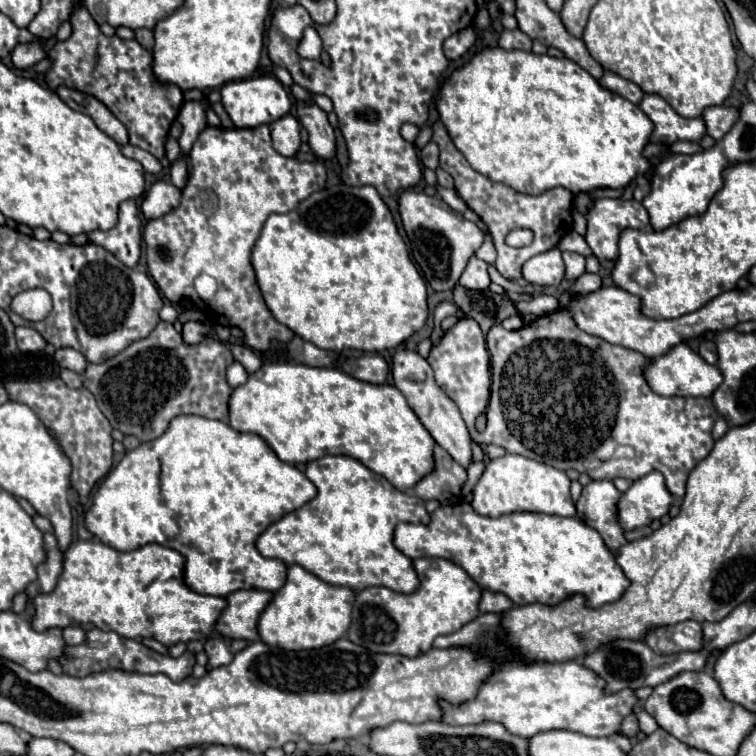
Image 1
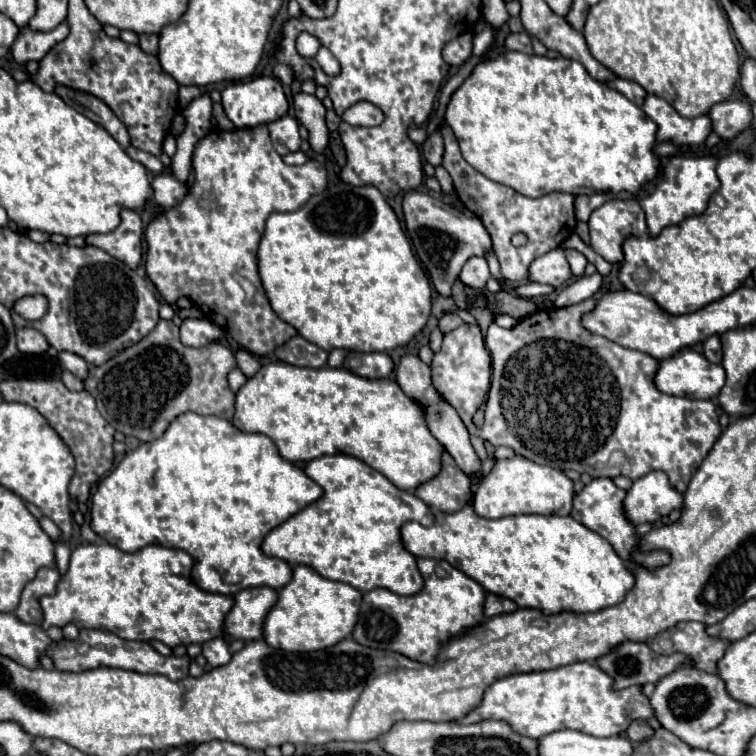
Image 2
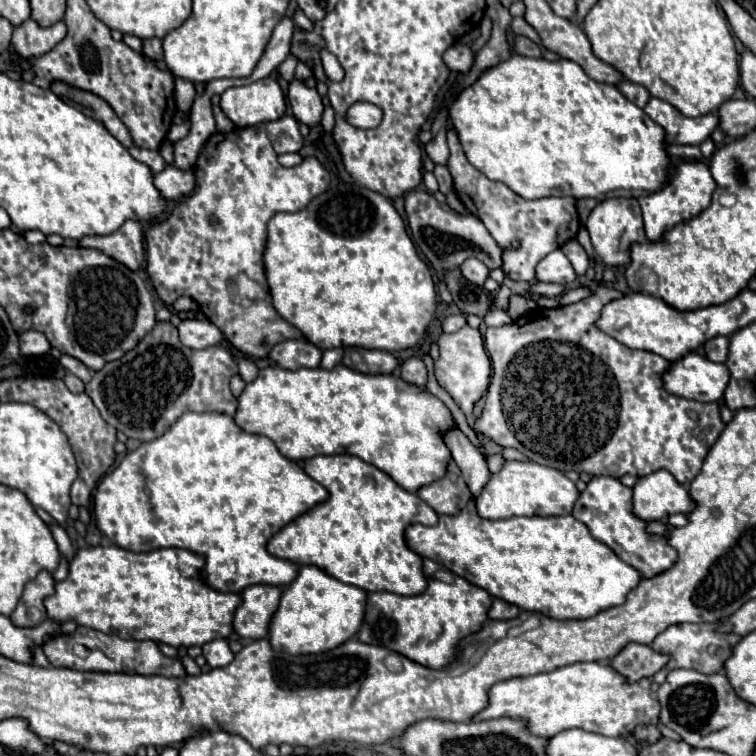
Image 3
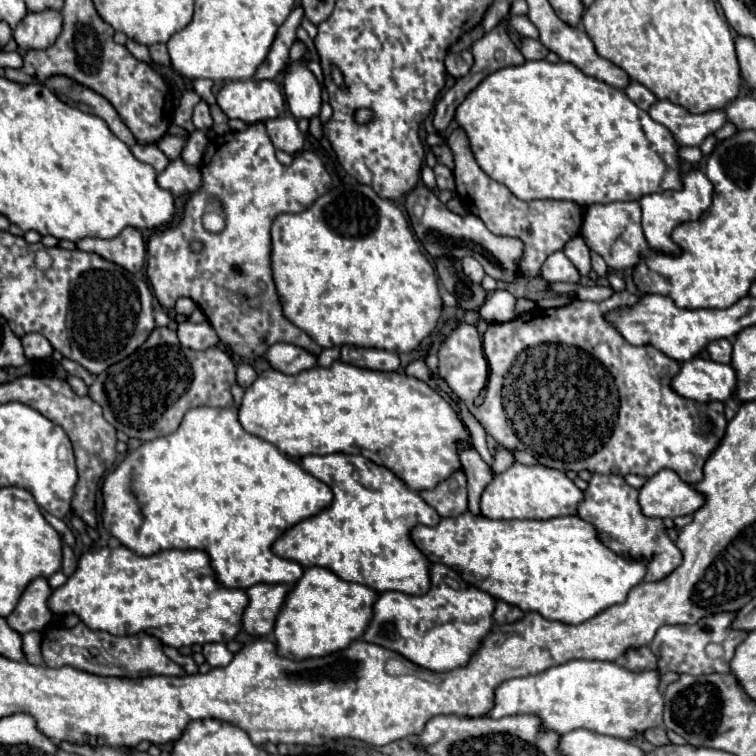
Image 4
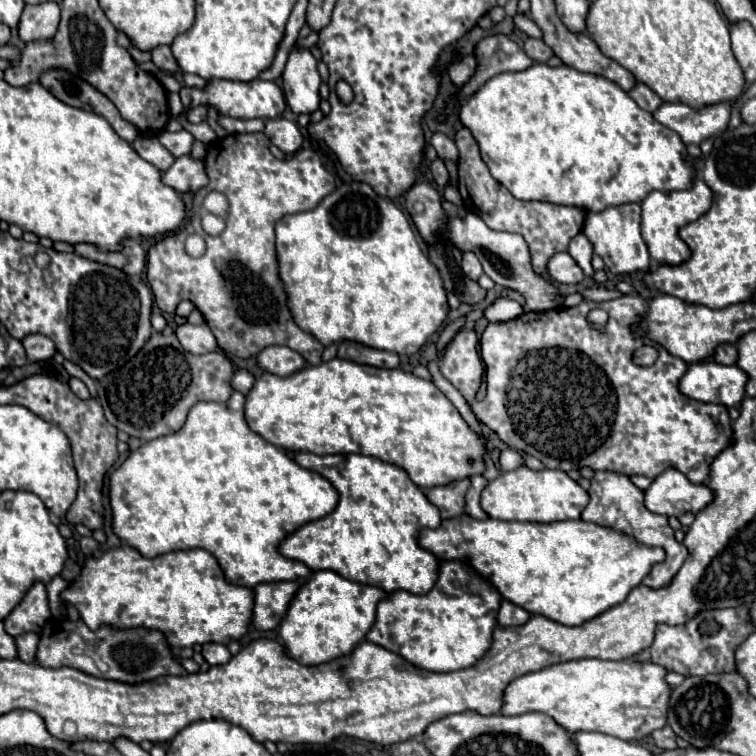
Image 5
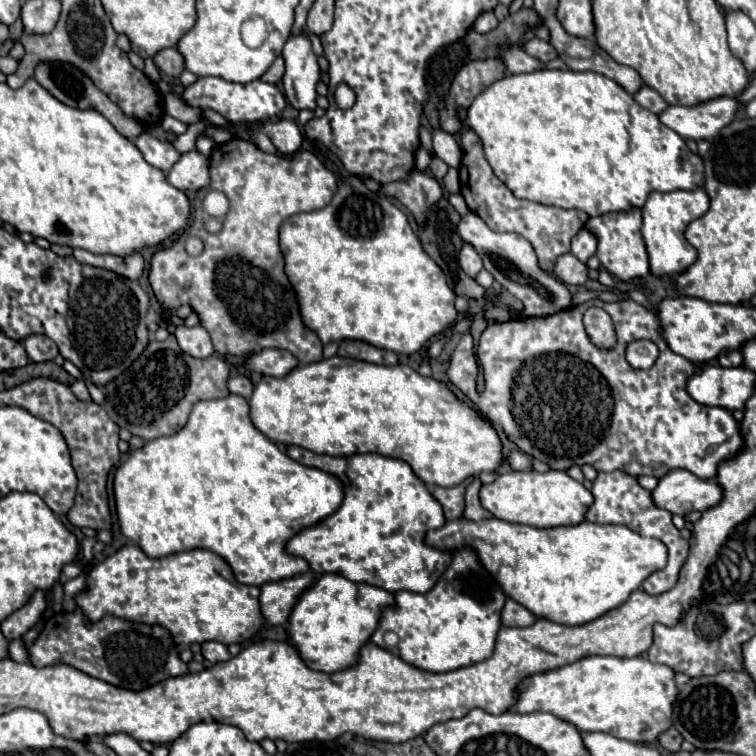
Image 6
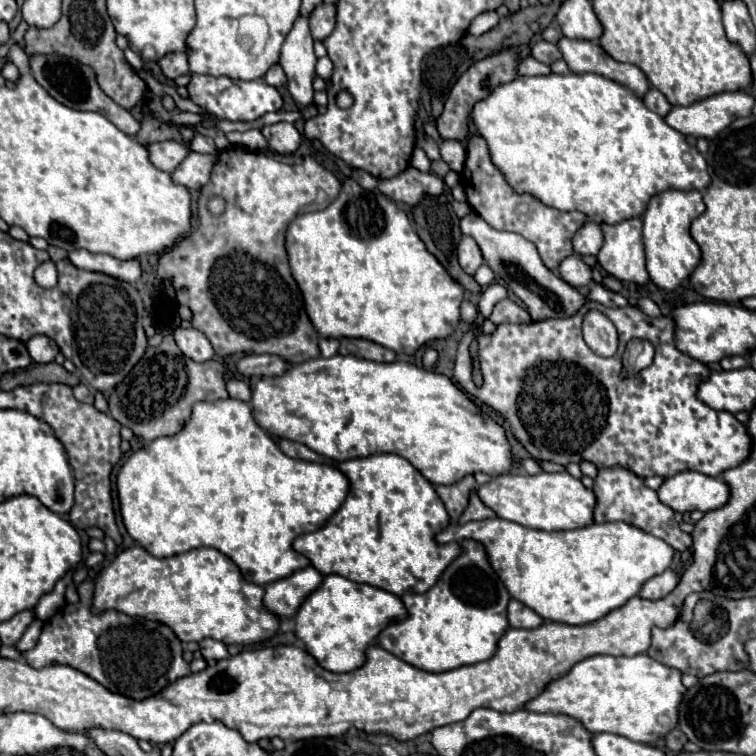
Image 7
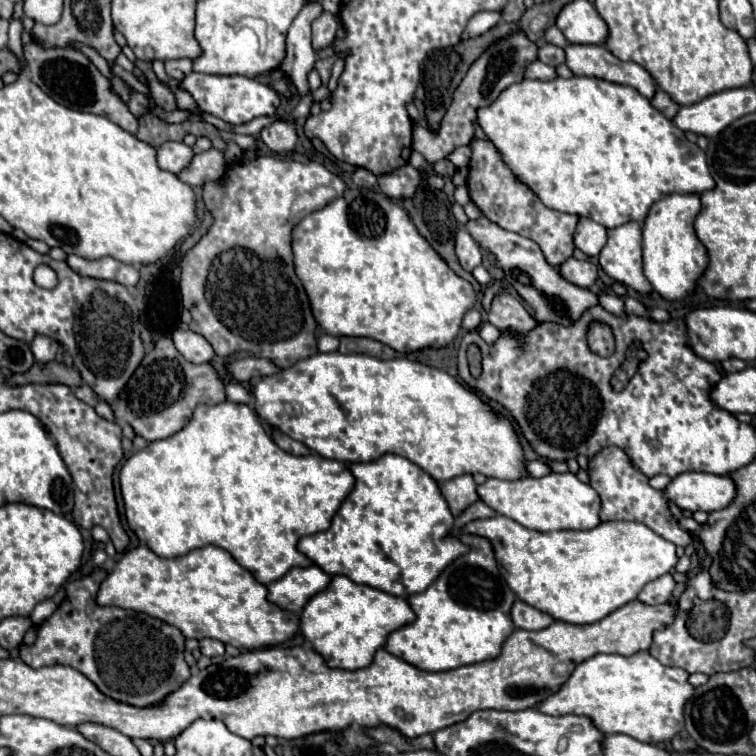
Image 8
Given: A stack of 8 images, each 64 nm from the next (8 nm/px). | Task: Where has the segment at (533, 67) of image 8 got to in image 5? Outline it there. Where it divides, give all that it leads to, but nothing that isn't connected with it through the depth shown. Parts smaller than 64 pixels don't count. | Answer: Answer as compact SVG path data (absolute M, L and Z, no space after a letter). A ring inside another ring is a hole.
M488 36L476 46L478 70L476 76L458 92L458 98L464 100L472 92L476 92L486 80L502 72L522 72L534 64L532 58L524 54L524 50L514 44L508 36Z

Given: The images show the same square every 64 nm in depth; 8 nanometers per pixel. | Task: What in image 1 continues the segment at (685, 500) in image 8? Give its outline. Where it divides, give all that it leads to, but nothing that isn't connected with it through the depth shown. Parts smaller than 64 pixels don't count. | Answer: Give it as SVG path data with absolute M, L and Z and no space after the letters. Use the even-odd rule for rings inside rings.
M650 472L640 480L634 480L630 488L622 494L618 502L618 518L624 530L634 530L638 526L650 526L668 514L674 504L674 496L664 484L660 472Z

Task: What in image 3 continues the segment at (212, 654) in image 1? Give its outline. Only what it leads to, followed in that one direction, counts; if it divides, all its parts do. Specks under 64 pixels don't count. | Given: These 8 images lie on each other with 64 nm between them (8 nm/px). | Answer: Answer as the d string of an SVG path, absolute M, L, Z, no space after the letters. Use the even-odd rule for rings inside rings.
M212 640L212 642L204 644L202 650L204 650L206 662L208 662L212 668L226 666L226 664L230 664L232 658L234 658L234 654L232 654L232 650L228 648L228 642L226 642L226 640Z

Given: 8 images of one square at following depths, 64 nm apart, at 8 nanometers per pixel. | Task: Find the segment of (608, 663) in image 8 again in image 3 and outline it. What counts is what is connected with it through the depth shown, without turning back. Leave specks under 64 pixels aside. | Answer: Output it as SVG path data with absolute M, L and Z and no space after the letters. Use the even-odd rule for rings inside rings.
M576 662L552 672L528 676L528 678L510 678L502 680L492 686L490 690L490 704L484 708L474 720L488 720L488 718L524 718L536 736L552 738L554 734L570 728L582 728L588 732L596 732L602 736L630 736L638 724L658 724L660 716L660 702L650 692L652 680L644 678L638 682L628 682L620 676L608 662Z

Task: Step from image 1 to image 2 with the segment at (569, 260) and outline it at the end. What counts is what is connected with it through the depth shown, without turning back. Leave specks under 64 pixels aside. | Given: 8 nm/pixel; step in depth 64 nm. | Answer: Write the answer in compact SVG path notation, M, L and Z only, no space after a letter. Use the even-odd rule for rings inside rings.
M566 248L564 254L566 254L566 260L570 262L572 274L574 274L576 278L582 276L582 274L584 274L584 268L586 268L586 264L588 264L588 260L584 258L584 254L578 252L578 250L570 250L570 248Z

